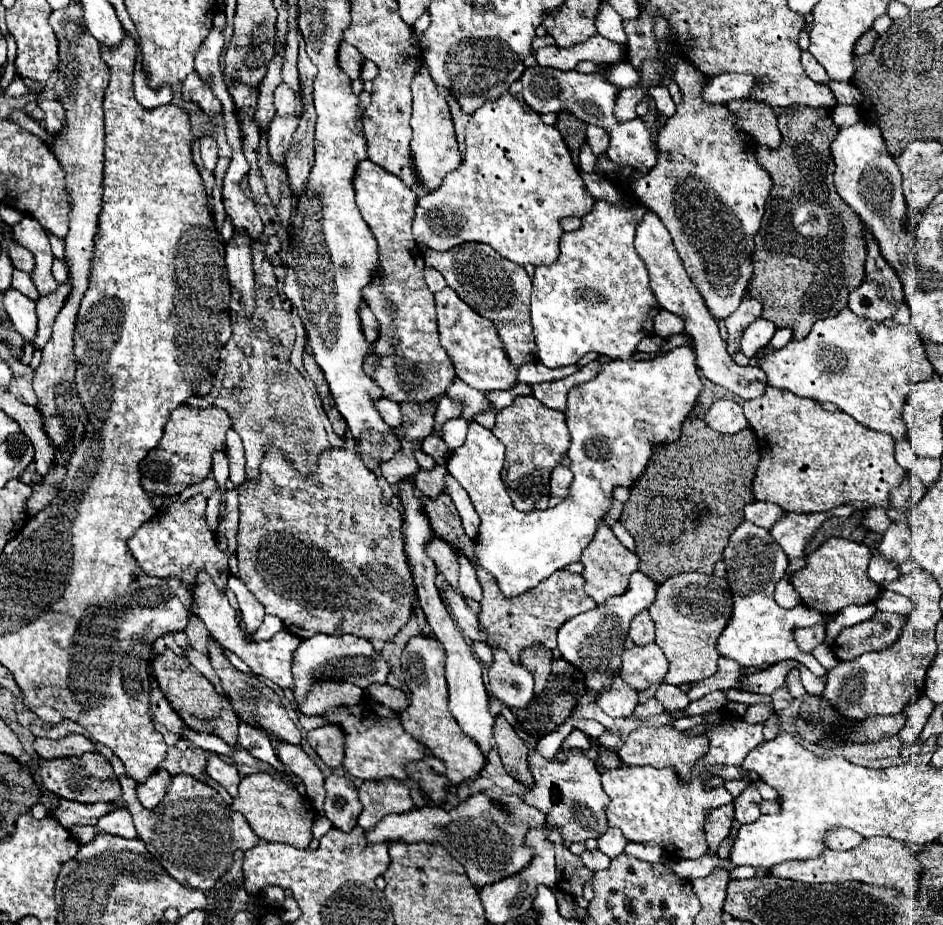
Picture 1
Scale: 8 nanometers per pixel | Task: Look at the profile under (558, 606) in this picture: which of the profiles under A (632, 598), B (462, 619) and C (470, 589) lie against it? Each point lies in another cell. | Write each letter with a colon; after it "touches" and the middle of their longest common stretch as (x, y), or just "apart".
A: touches (569, 619)
B: touches (479, 628)
C: touches (479, 583)

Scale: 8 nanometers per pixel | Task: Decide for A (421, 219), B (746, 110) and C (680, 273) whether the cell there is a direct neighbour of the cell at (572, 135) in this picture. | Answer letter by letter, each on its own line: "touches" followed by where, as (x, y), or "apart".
A: touches (566, 146)
B: apart
C: apart

